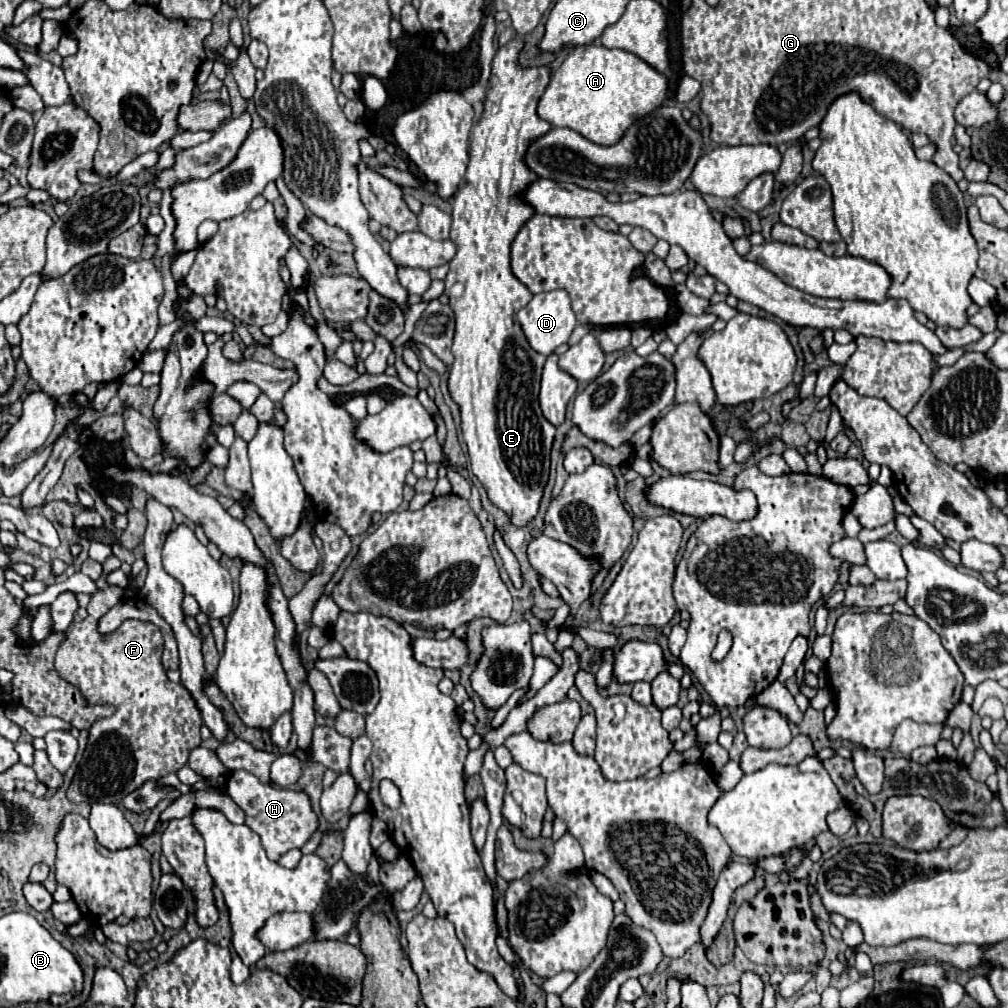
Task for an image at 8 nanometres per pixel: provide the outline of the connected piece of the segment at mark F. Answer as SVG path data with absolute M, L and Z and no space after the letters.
M115 555L105 559L103 573L95 581L99 591L91 595L91 601L87 605L87 617L81 623L71 623L67 627L65 639L61 641L55 655L55 671L59 673L59 677L75 685L89 705L93 705L93 695L101 695L101 703L111 703L117 709L113 717L95 721L93 727L89 729L87 749L67 789L67 797L73 803L87 801L87 803L117 805L123 801L123 797L139 789L145 781L159 779L179 771L183 765L187 765L191 749L201 745L201 735L199 735L199 729L203 725L201 713L191 693L181 683L171 683L161 665L161 649L163 649L161 631L153 623L143 623L143 621L125 621L109 635L101 635L97 631L99 619L106 614L106 608L116 605L124 597L123 588L107 583L107 575L119 567L121 567L121 561Z

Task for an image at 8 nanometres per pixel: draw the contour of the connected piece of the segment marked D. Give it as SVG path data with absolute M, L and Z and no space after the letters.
M553 289L547 293L537 293L531 303L527 307L523 307L517 313L517 321L529 341L529 345L543 355L551 355L559 345L567 343L573 327L577 325L575 313L571 309L571 299L569 293L565 293L565 289Z

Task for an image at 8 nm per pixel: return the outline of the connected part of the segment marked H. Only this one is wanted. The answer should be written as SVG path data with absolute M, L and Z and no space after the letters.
M231 771L225 781L225 793L243 809L245 825L259 835L261 845L271 861L279 861L279 857L289 849L301 849L317 831L317 815L313 813L305 793L263 785L255 775L247 771Z

